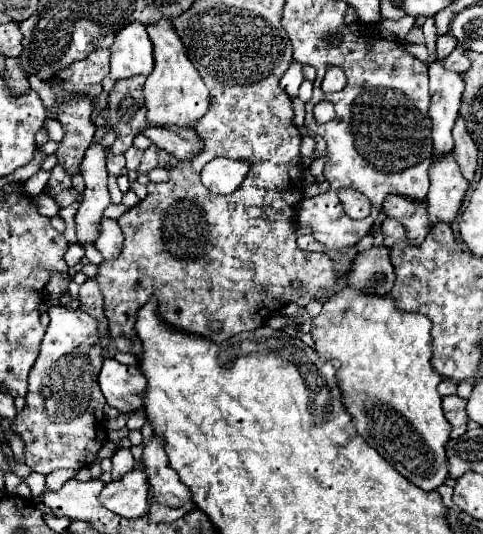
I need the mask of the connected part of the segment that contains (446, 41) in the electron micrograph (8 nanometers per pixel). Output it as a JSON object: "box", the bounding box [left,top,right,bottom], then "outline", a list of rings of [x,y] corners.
{"box":[437,33,457,59],"outline":[[[451,33],[439,35],[437,37],[437,59],[445,59],[455,49],[455,45],[457,45],[457,41]]]}

